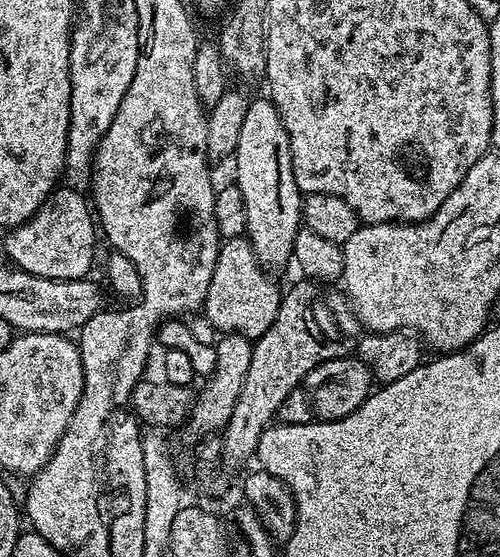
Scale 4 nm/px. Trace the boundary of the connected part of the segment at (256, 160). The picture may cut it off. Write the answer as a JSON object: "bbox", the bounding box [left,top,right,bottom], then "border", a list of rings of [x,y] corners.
{"bbox":[234,99,302,271],"border":[[[270,99],[249,100],[246,119],[242,119],[242,135],[234,154],[234,184],[242,191],[246,203],[246,236],[256,258],[269,271],[280,269],[293,260],[294,239],[302,227],[302,194],[294,179],[290,139]]]}

